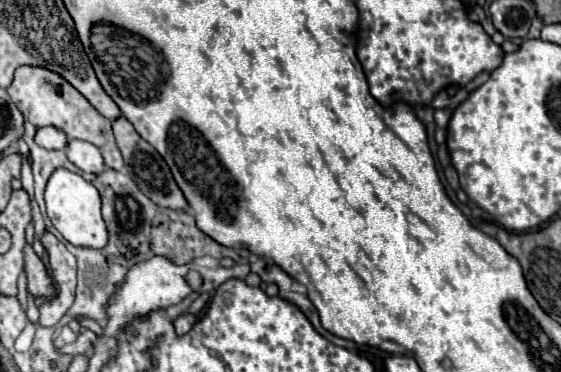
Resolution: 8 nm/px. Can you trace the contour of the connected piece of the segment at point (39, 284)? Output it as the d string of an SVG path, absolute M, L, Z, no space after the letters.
M25 245L23 253L25 253L25 273L27 273L29 295L35 299L53 297L55 295L55 283L47 271L47 267L43 265L41 257L33 251L31 245Z

